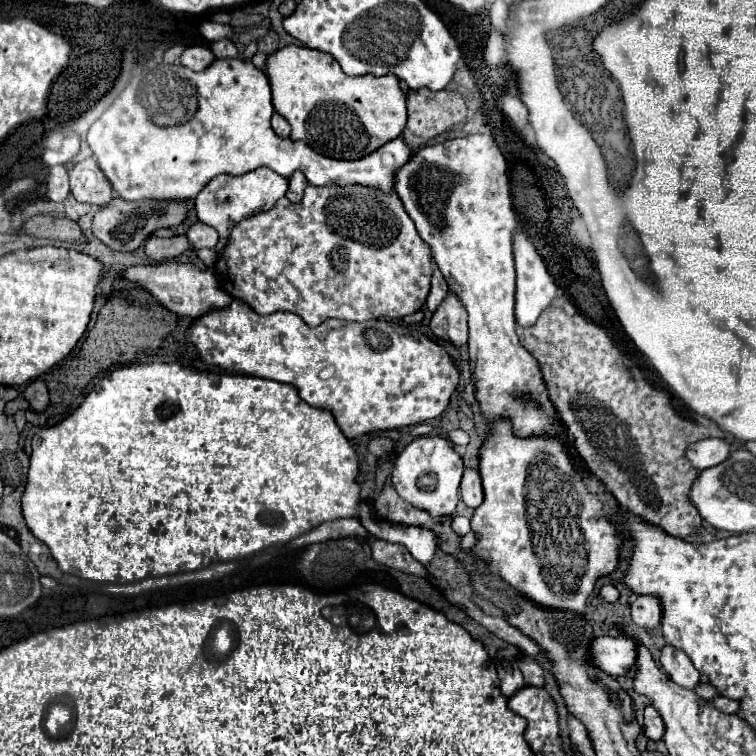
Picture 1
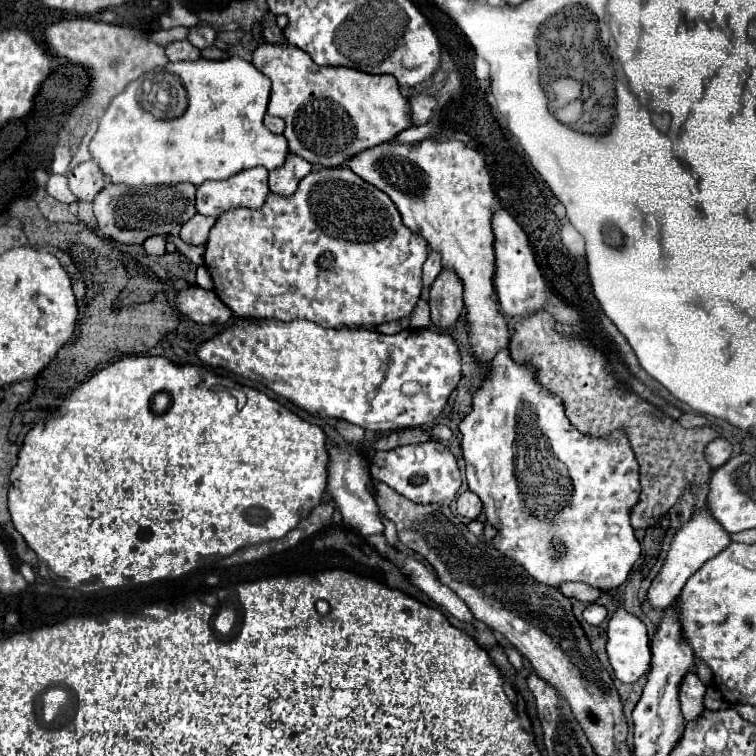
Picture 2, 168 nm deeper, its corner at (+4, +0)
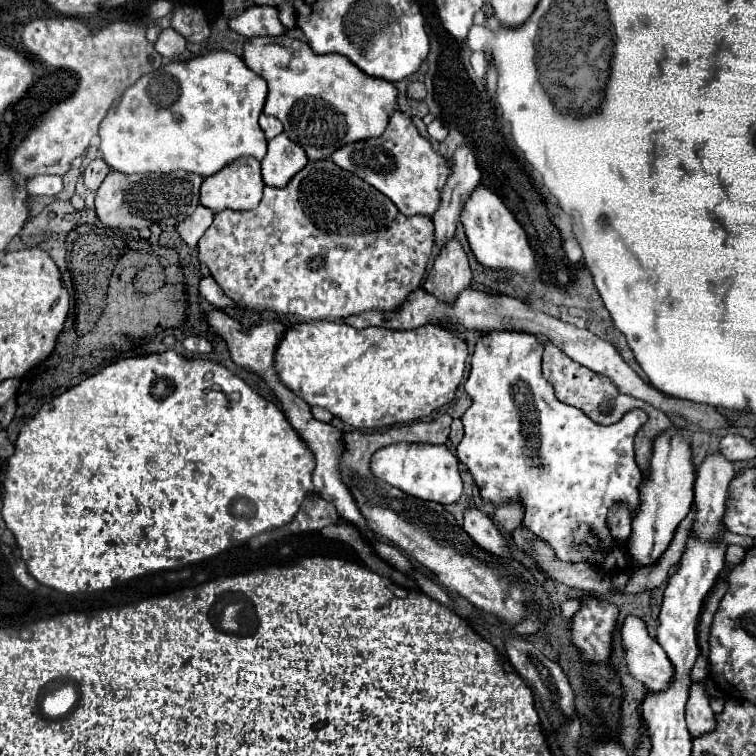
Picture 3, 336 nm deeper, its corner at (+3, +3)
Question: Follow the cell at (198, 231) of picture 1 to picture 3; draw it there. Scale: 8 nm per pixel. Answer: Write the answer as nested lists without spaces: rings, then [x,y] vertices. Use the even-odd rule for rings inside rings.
[[[197,207],[193,215],[189,215],[181,225],[179,225],[179,235],[181,239],[189,245],[189,247],[197,247],[197,241],[201,239],[201,235],[209,229],[213,221],[213,211],[205,209],[205,207]]]

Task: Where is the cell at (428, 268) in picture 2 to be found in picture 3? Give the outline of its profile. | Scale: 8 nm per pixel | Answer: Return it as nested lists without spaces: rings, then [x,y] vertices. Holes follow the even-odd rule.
[[[463,145],[455,151],[451,165],[453,173],[441,193],[441,207],[433,217],[437,249],[443,249],[455,237],[463,205],[481,179],[481,171],[477,169],[477,161],[469,145]]]

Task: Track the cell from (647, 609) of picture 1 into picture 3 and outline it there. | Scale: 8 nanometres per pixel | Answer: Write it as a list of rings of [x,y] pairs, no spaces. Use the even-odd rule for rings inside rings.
[[[719,453],[709,455],[709,457],[703,459],[703,463],[701,463],[701,467],[697,471],[697,479],[695,479],[695,499],[693,499],[695,519],[693,519],[693,525],[689,529],[689,535],[695,537],[695,539],[701,539],[701,541],[709,541],[709,543],[723,543],[723,545],[735,543],[735,545],[741,545],[741,547],[749,549],[749,547],[753,547],[753,539],[731,533],[723,523],[727,487],[729,487],[729,481],[733,479],[733,475],[735,475],[733,463],[725,461]]]

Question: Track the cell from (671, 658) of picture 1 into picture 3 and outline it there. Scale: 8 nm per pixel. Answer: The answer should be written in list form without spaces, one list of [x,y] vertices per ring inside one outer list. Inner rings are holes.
[[[701,681],[691,685],[691,693],[689,693],[689,701],[687,701],[687,727],[691,737],[703,735],[707,731],[713,731],[715,727],[715,717],[713,711],[709,707],[709,697],[707,695],[707,687],[701,685]]]

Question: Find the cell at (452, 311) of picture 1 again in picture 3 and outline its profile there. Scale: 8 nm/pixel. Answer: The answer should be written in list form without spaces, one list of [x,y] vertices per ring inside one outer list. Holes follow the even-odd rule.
[[[449,241],[445,249],[437,255],[433,269],[425,277],[425,291],[435,295],[445,303],[453,303],[461,291],[469,289],[473,281],[473,273],[467,263],[467,255],[459,241]]]

